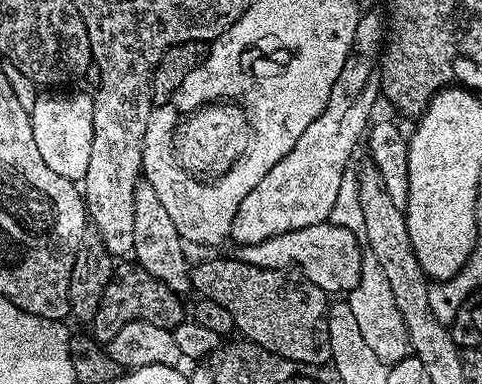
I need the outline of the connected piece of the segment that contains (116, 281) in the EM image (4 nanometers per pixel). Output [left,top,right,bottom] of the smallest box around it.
[89,262,185,346]

